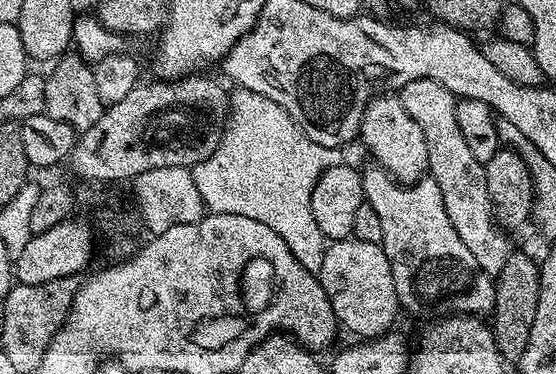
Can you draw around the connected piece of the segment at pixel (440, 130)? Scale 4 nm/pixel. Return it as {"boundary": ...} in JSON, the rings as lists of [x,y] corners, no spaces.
{"boundary":[[[417,78],[417,82],[407,83],[404,88],[398,89],[397,95],[409,118],[413,118],[413,122],[421,126],[421,134],[425,134],[429,175],[437,182],[437,186],[441,186],[445,214],[449,214],[449,222],[453,222],[457,238],[461,238],[461,242],[465,242],[465,250],[477,258],[480,272],[492,278],[498,277],[513,251],[513,245],[507,241],[508,233],[499,227],[495,212],[491,209],[485,166],[473,158],[461,134],[461,126],[457,126],[457,97],[445,90],[441,82],[433,82],[429,78]]]}

